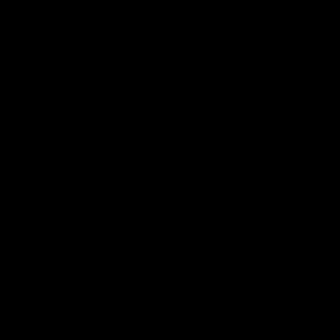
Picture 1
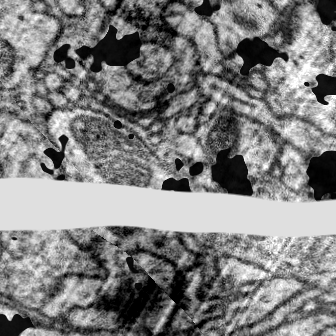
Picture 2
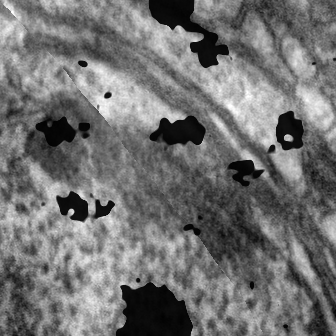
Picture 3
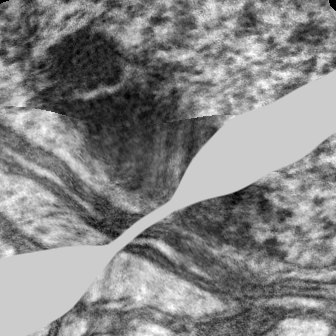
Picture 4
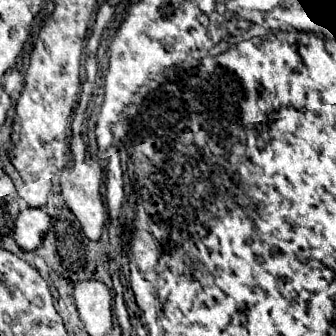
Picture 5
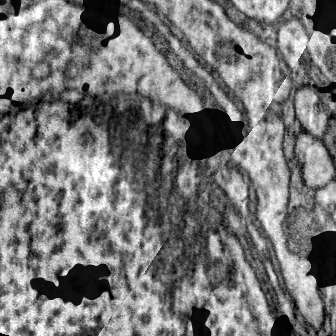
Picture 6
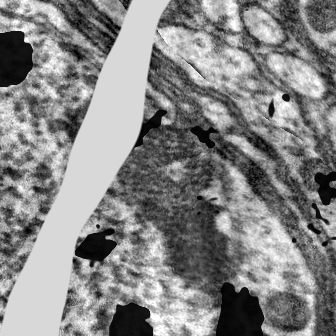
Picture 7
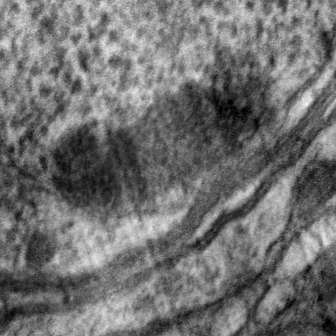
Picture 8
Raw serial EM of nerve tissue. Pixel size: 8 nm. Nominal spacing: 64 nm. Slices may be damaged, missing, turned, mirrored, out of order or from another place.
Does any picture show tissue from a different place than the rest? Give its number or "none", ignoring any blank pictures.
2

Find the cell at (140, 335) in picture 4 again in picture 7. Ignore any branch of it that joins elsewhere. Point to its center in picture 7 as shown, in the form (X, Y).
(219, 6)

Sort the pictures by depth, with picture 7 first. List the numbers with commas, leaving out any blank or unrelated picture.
7, 6, 8, 3, 5, 4

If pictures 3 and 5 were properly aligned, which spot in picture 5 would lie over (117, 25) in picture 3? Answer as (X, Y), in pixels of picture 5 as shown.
(89, 11)

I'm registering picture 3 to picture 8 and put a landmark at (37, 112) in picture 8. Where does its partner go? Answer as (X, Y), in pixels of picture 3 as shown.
(16, 187)

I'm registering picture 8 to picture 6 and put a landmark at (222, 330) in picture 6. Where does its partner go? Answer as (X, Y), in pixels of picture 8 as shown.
(285, 56)

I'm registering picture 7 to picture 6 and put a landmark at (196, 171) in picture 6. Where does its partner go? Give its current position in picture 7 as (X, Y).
(192, 169)

